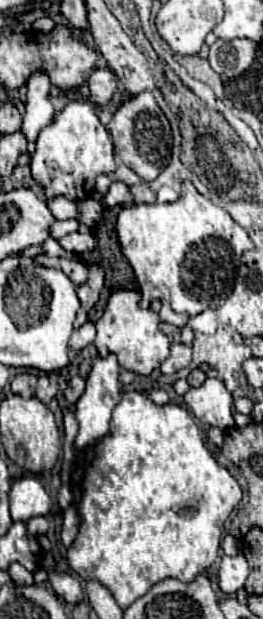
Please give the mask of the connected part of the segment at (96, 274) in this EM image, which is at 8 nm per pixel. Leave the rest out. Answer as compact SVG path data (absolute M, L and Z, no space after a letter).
M92 264L90 268L90 276L88 280L78 288L78 298L82 302L82 308L74 320L74 328L80 328L86 320L88 320L88 312L94 308L94 304L98 302L98 296L100 296L100 290L104 286L104 270L102 266L98 264Z

